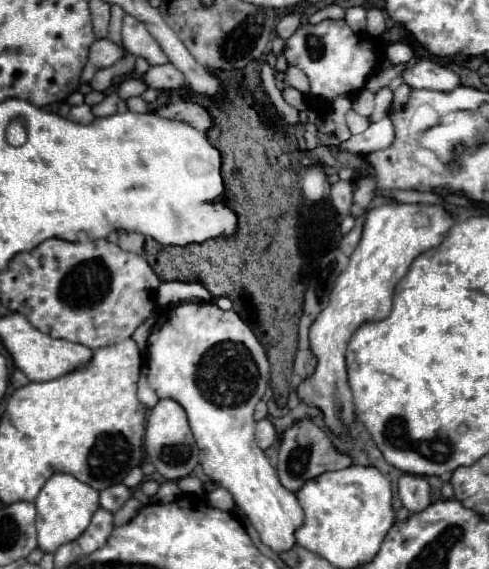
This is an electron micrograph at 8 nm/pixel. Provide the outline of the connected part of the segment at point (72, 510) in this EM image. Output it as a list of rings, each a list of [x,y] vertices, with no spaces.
[[[54,473],[46,481],[34,503],[36,503],[38,547],[46,553],[54,553],[56,547],[70,543],[72,539],[78,539],[84,533],[84,527],[88,527],[88,519],[92,519],[92,511],[100,507],[98,491],[68,473]]]

